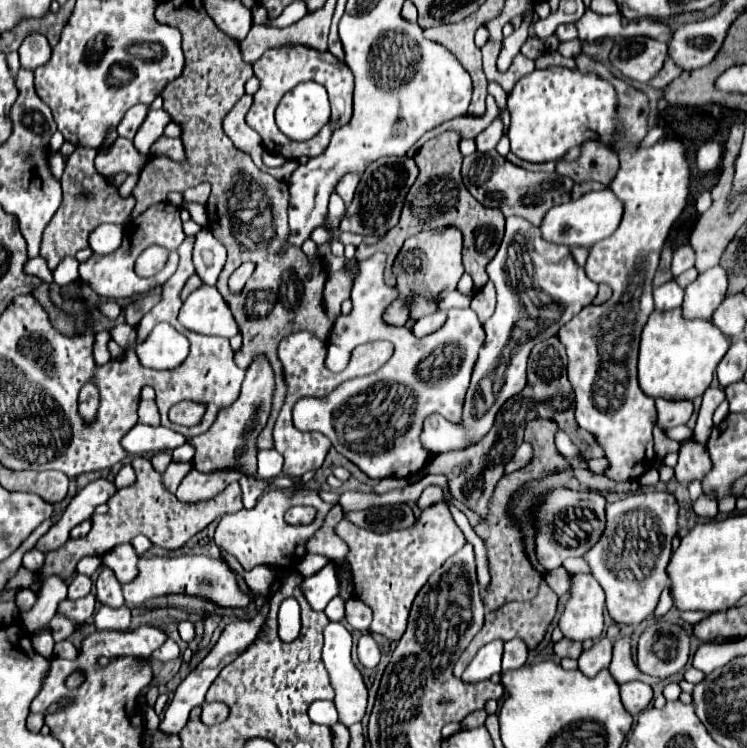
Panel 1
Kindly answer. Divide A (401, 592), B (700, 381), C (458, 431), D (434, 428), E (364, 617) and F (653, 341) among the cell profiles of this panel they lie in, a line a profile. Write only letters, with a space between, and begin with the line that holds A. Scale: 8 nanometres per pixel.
A
B F
C D
E

